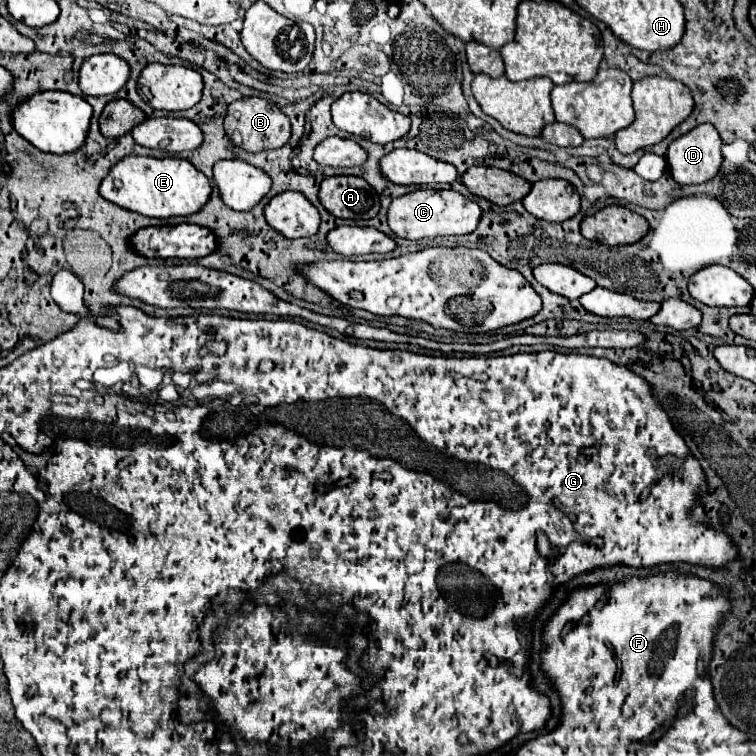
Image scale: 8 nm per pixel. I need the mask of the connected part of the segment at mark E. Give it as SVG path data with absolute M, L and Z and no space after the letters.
M142 155L122 157L110 167L108 175L100 181L98 187L98 193L106 201L146 217L174 217L196 213L206 203L206 197L210 197L210 191L210 181L190 161L178 157L156 159Z

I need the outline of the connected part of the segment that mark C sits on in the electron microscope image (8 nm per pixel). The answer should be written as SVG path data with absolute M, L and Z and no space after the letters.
M418 189L392 199L386 219L396 237L402 237L402 239L430 237L432 239L438 235L468 235L476 229L480 215L482 215L482 209L454 189Z

